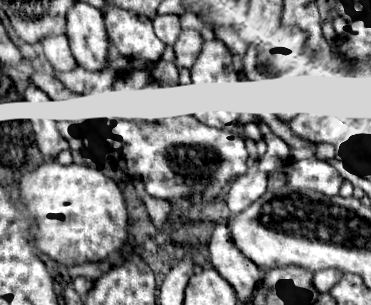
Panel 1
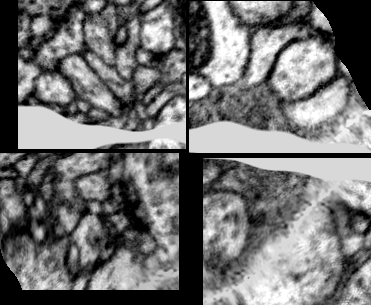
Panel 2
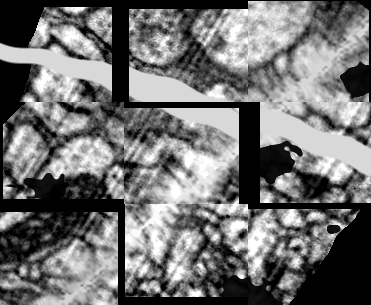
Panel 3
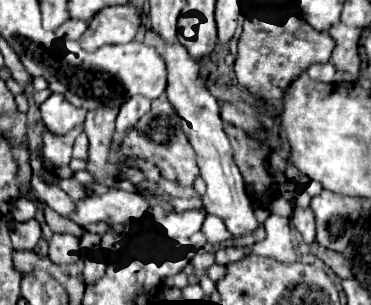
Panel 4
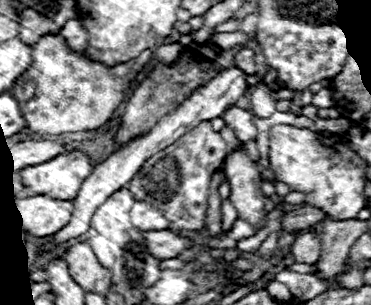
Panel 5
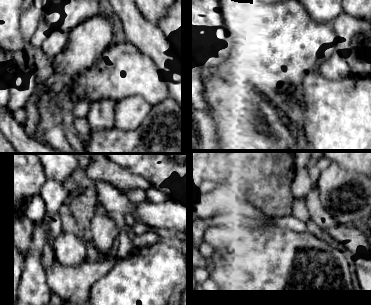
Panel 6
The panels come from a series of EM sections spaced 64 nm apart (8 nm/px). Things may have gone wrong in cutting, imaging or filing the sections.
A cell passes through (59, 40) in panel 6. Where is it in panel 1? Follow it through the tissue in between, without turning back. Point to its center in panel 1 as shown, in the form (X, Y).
(322, 281)

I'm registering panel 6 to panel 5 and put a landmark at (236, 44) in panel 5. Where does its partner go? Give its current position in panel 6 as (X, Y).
(279, 207)

